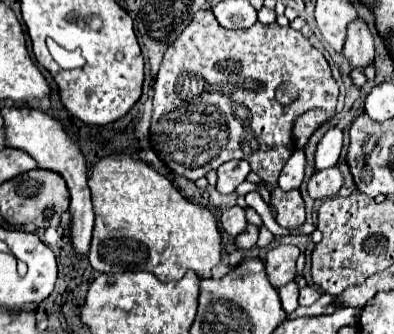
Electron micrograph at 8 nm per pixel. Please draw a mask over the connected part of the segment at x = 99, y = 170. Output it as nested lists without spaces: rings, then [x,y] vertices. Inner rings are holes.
[[[110,155],[94,165],[88,187],[92,189],[92,203],[96,211],[88,257],[90,265],[98,273],[148,271],[164,283],[180,281],[188,269],[196,271],[202,279],[212,277],[212,267],[222,261],[222,233],[218,229],[216,215],[208,207],[188,201],[164,175],[130,155]]]

